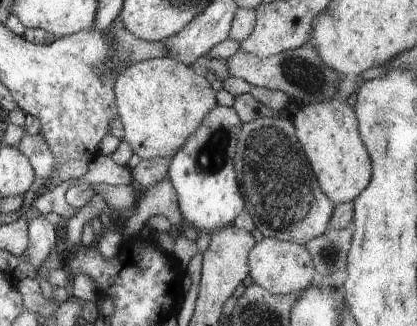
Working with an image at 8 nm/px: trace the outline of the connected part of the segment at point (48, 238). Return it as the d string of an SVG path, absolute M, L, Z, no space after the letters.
M42 213L27 223L27 231L29 245L23 258L35 267L34 272L39 276L38 270L56 245L58 234L56 233L56 227Z

